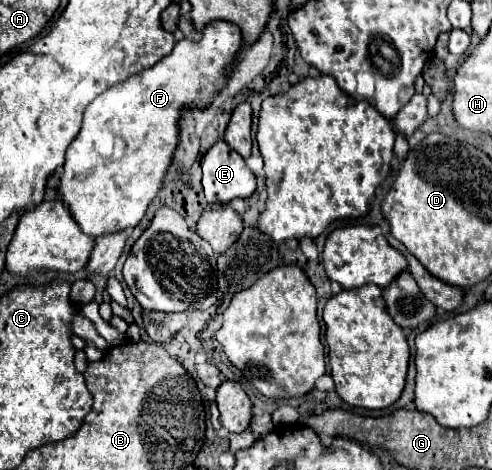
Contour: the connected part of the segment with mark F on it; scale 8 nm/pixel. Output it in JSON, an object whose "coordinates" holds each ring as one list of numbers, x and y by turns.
{"coordinates":[[214,20,204,26,202,38,198,42,182,38,180,42,176,42,174,50,160,62,146,68,144,72,138,72,136,76,130,76,122,84,114,84,110,90,92,100,92,104,88,104,82,130,66,152,64,172,58,188,64,204,70,208,74,220,86,234,98,238,106,232,134,230,134,226,144,218,148,204,162,188,166,170,172,164,174,150,180,142,182,110,206,110,212,106,214,98,228,84,228,78,240,60,240,50,240,28,226,20]]}

